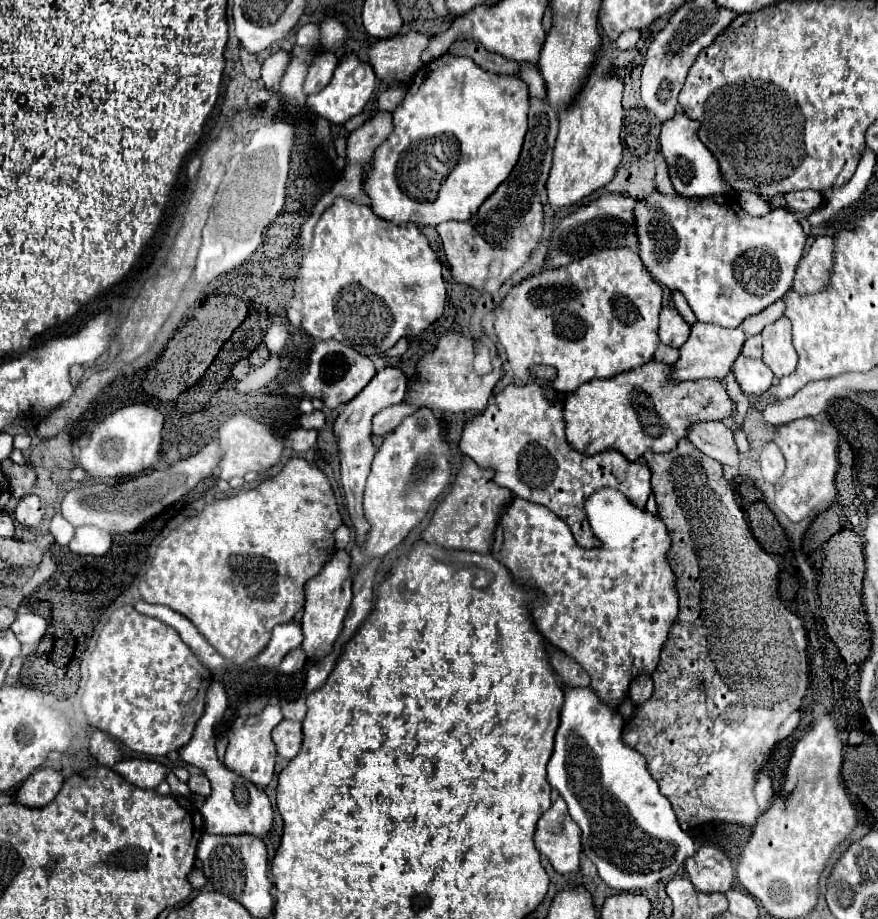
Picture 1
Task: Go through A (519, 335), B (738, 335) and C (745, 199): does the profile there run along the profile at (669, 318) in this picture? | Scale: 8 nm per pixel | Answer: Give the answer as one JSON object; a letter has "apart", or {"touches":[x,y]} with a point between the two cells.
{"A":{"touches":[658,324]},"B":{"touches":[686,340]},"C":"apart"}

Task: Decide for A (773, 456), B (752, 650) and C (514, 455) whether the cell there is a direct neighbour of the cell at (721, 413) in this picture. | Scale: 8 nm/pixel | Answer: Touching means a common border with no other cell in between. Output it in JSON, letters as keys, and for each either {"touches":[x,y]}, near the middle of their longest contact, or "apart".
{"A":"apart","B":{"touches":[664,452]},"C":{"touches":[586,454]}}

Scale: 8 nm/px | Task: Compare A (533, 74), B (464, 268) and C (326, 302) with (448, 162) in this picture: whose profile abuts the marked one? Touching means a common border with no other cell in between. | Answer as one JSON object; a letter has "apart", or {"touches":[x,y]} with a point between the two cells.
{"A":{"touches":[527,86]},"B":{"touches":[504,180]},"C":{"touches":[390,220]}}

